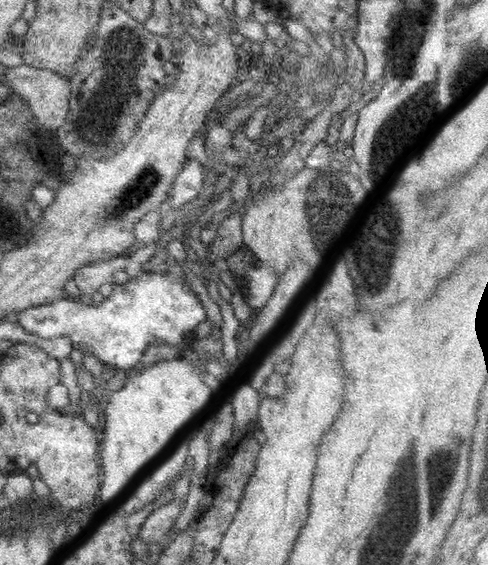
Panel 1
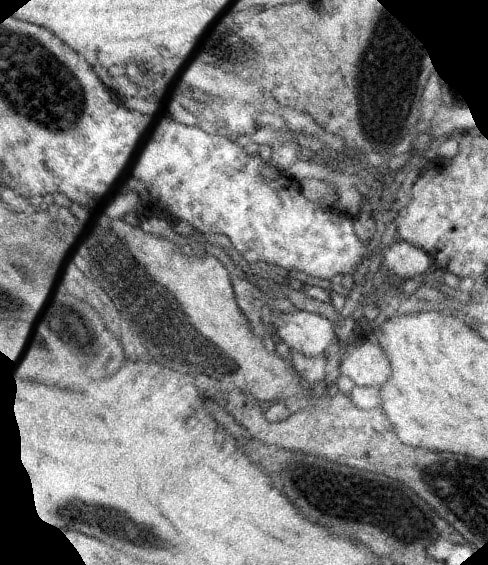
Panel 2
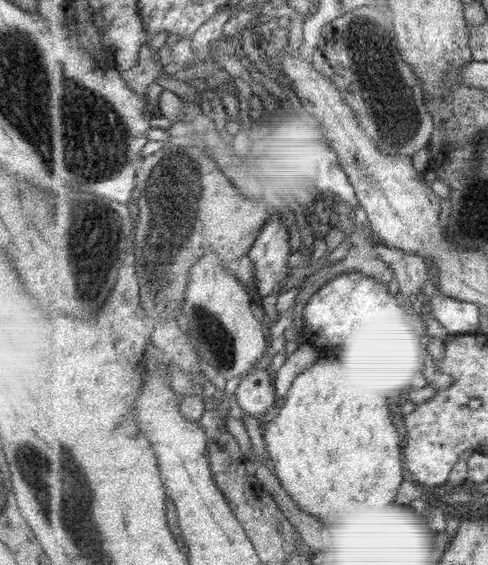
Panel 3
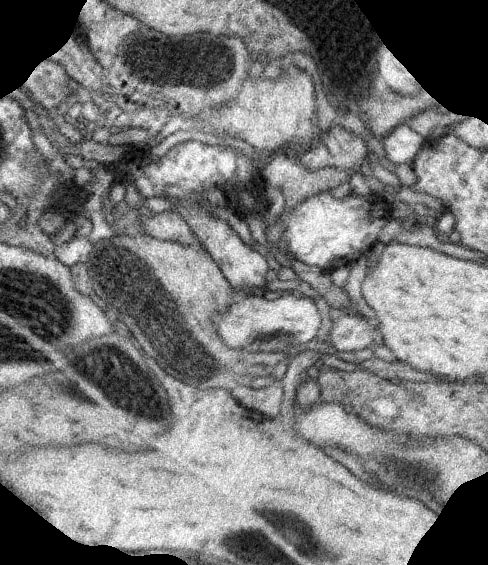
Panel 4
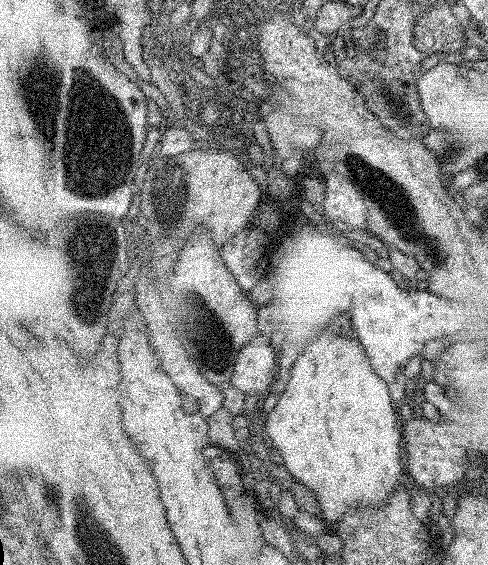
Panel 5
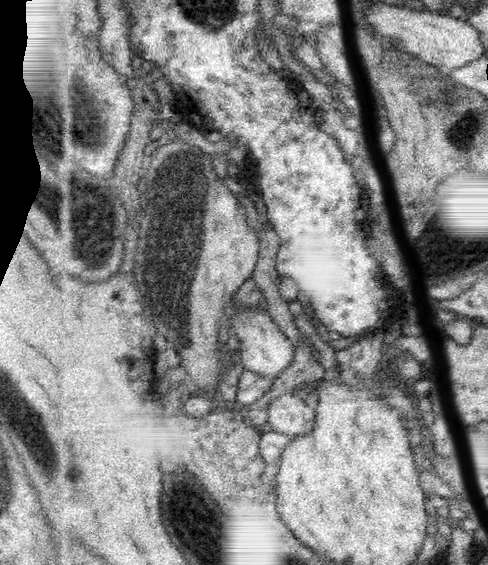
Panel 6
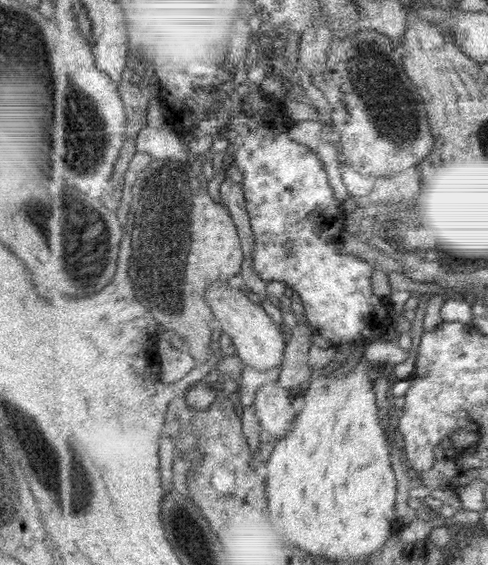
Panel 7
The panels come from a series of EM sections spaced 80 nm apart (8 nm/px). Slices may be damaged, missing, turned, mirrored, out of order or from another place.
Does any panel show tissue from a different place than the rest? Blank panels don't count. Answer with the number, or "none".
none

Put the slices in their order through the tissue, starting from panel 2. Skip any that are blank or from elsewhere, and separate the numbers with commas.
2, 6, 7, 4, 3, 1, 5

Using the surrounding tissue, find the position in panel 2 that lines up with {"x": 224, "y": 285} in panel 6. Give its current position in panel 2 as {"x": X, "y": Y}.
{"x": 218, "y": 303}

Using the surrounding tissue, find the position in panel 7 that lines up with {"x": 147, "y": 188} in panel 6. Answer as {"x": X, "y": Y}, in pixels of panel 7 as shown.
{"x": 132, "y": 202}

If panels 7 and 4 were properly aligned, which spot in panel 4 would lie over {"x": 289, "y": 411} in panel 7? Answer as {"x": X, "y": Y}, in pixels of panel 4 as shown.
{"x": 373, "y": 324}

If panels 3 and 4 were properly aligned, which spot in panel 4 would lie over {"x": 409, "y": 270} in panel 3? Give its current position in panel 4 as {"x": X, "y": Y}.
{"x": 338, "y": 150}

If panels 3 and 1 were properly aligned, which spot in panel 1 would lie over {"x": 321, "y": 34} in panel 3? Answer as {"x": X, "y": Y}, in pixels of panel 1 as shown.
{"x": 175, "y": 51}

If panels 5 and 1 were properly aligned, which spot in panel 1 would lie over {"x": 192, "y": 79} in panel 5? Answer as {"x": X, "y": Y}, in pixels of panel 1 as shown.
{"x": 306, "y": 100}

